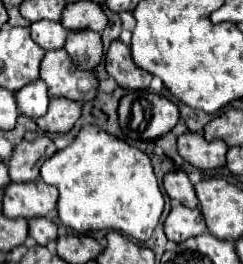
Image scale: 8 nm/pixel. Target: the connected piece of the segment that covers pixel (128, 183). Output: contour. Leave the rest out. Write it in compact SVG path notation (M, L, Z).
M91 124L79 130L71 146L43 162L41 180L59 190L59 218L77 232L109 228L145 242L151 238L165 204L149 156Z

